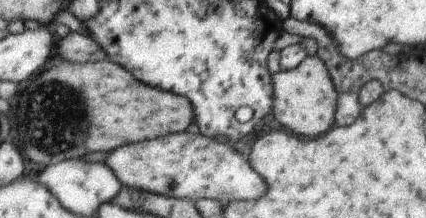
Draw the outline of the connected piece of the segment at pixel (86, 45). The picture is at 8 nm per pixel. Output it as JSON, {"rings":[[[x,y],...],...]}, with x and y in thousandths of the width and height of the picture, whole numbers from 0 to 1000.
{"rings":[[[167,147],[162,161],[131,193],[131,239],[143,266],[176,284],[230,284],[251,266],[249,234],[216,165],[197,165]]]}

